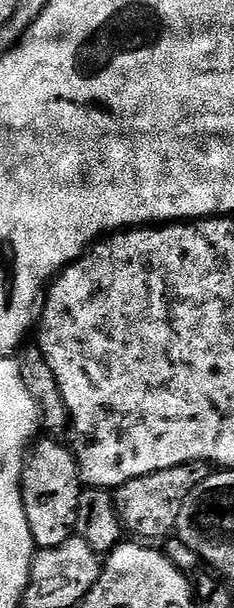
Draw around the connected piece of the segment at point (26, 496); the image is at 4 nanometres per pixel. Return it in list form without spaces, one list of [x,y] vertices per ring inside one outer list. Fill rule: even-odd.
[[[48,438],[39,440],[32,445],[31,455],[21,472],[21,497],[27,514],[27,526],[31,526],[33,543],[42,549],[63,546],[63,542],[74,535],[83,481],[81,473],[77,471],[74,453],[66,445],[65,449],[64,443]]]

